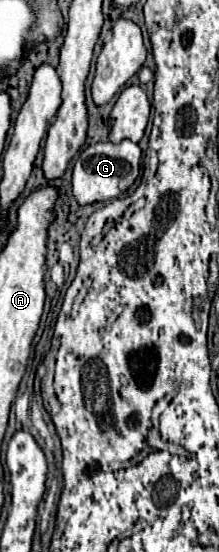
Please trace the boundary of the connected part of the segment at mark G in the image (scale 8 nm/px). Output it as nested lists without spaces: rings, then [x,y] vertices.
[[[129,139],[121,143],[101,141],[101,143],[95,143],[83,149],[73,167],[73,195],[77,203],[89,205],[89,203],[117,199],[121,193],[125,193],[135,183],[139,175],[139,161],[141,161],[141,149],[137,143]]]

